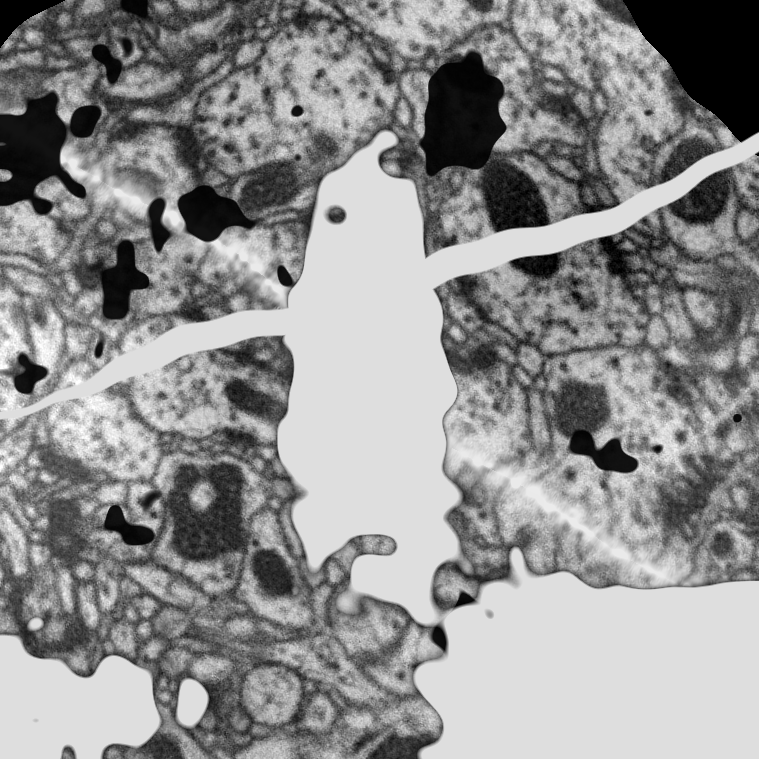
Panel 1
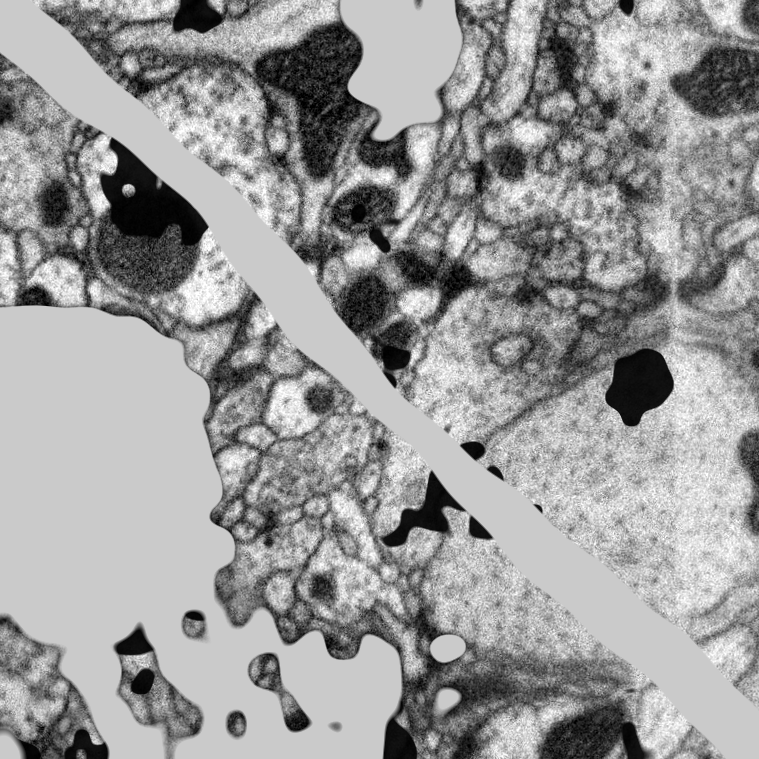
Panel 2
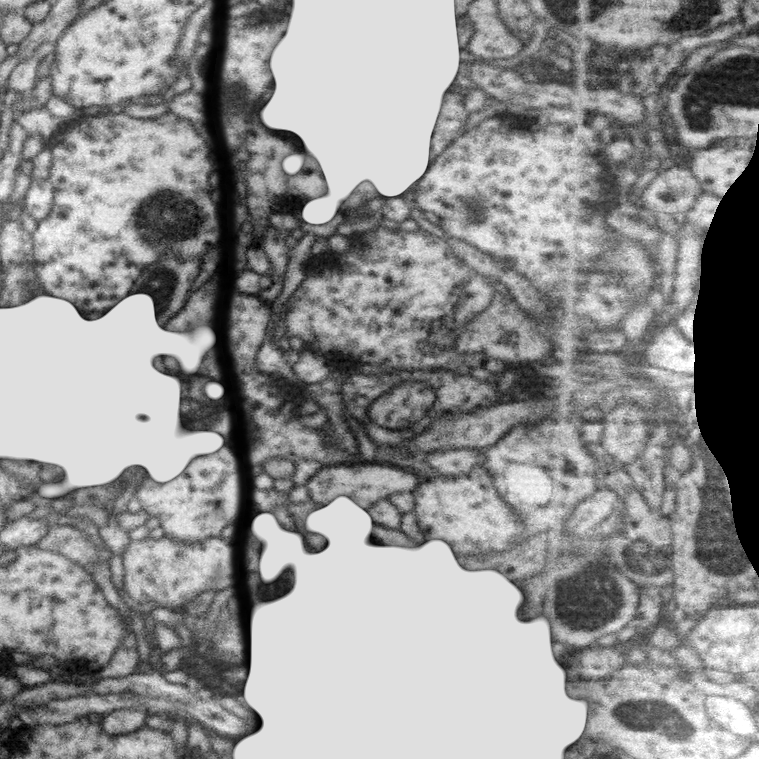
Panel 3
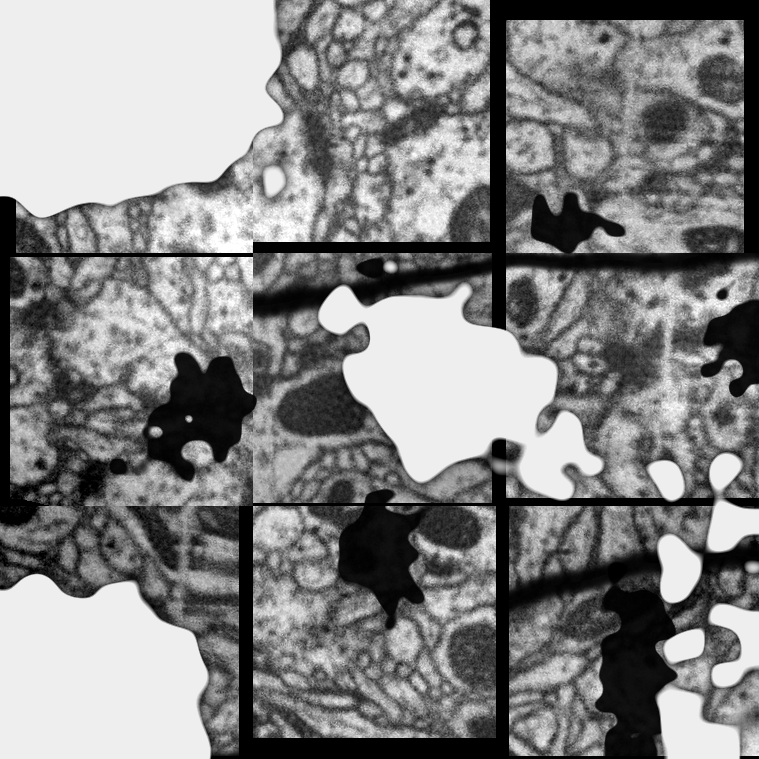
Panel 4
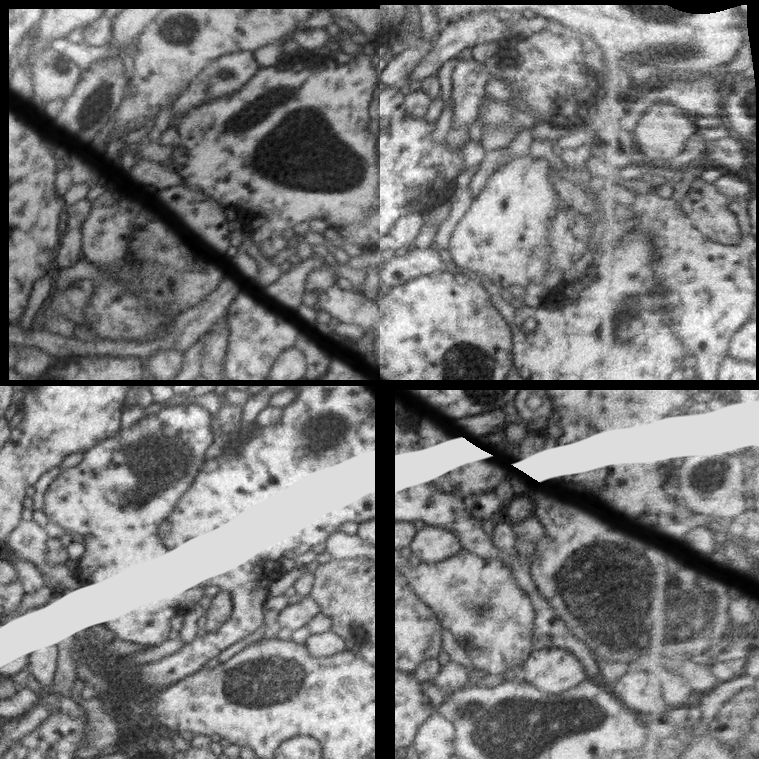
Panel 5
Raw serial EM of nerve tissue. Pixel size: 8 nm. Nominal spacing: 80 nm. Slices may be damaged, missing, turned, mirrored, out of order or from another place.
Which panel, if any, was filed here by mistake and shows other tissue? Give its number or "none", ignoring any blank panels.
2

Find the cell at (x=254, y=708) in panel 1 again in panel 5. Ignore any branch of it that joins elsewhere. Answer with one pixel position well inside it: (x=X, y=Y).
(x=554, y=672)

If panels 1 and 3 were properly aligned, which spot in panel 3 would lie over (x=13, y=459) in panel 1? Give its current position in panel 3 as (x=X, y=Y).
(x=133, y=653)

